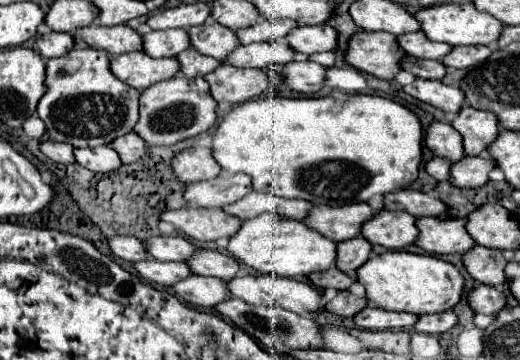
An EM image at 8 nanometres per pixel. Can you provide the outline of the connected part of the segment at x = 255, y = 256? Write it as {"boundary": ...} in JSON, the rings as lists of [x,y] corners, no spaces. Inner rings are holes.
{"boundary":[[[259,214],[253,220],[245,220],[227,246],[235,260],[245,262],[263,274],[277,274],[287,278],[309,276],[311,272],[323,272],[335,266],[337,242],[323,238],[317,230],[307,228],[303,220],[283,218],[279,214]]]}

